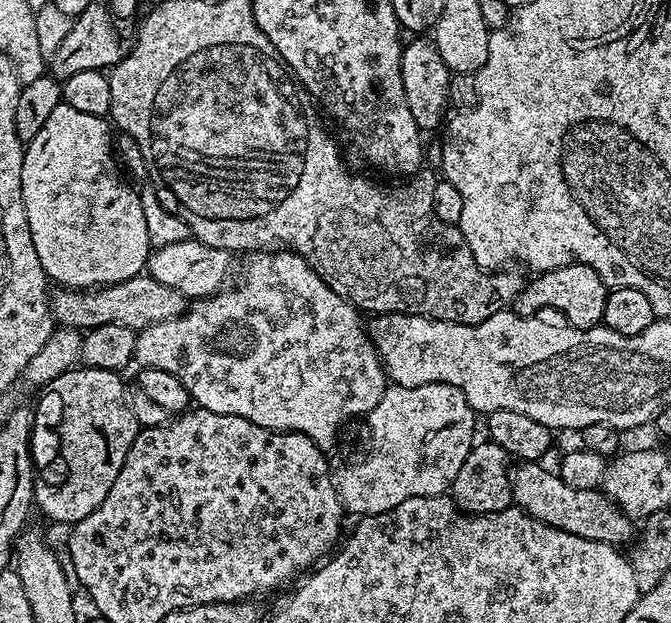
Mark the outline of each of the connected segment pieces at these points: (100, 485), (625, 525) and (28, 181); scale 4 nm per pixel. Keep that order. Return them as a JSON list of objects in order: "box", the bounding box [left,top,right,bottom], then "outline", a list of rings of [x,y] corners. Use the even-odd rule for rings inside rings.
[{"box":[32,366,138,524],"outline":[[[77,366],[69,370],[66,374],[62,374],[58,378],[54,378],[41,392],[40,401],[34,404],[34,415],[32,418],[32,462],[34,465],[34,504],[37,509],[41,508],[48,520],[58,524],[77,524],[82,518],[86,518],[86,514],[90,514],[94,510],[98,510],[98,506],[102,506],[102,502],[106,498],[106,494],[110,494],[110,486],[114,486],[114,478],[118,478],[118,470],[122,470],[122,462],[126,462],[126,454],[130,450],[130,446],[134,442],[138,431],[138,425],[134,414],[128,405],[126,395],[126,384],[123,384],[121,373],[111,372],[110,370],[102,370],[101,368],[89,368],[87,366]]]},{"box":[511,462,633,546],"outline":[[[520,462],[511,469],[512,503],[515,507],[546,526],[566,530],[566,534],[578,534],[578,538],[586,538],[590,542],[624,546],[624,543],[627,545],[633,539],[633,520],[603,491],[595,488],[574,490],[574,486],[566,486],[566,482],[562,482],[560,475],[553,469],[551,472],[544,466],[540,462]]]},{"box":[22,102,152,290],"outline":[[[62,102],[54,114],[50,114],[41,132],[27,141],[24,149],[22,198],[26,206],[30,238],[34,238],[38,262],[42,262],[42,270],[53,285],[95,290],[141,275],[148,263],[152,243],[146,230],[146,214],[142,214],[140,193],[127,184],[129,181],[118,167],[114,140],[111,135],[108,137],[108,128],[110,124],[105,117],[82,114],[74,110],[74,106]]]}]

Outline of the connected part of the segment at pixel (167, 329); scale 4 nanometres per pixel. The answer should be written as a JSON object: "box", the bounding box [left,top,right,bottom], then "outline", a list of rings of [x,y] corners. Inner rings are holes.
{"box":[135,250,390,453],"outline":[[[265,250],[257,252],[251,257],[252,265],[244,276],[244,285],[233,292],[221,290],[215,296],[205,296],[197,299],[196,304],[189,307],[178,318],[170,318],[166,322],[158,322],[149,328],[139,329],[136,337],[135,363],[140,368],[157,368],[158,370],[170,370],[182,386],[192,396],[192,404],[210,410],[214,414],[230,414],[238,418],[246,418],[258,426],[268,428],[272,432],[300,432],[306,438],[310,438],[325,452],[331,453],[338,443],[338,433],[345,422],[353,418],[359,418],[369,412],[382,398],[385,388],[390,381],[384,364],[380,361],[376,347],[372,344],[372,337],[366,327],[365,317],[359,308],[354,307],[348,300],[343,300],[313,268],[308,265],[296,252],[291,250]]]}

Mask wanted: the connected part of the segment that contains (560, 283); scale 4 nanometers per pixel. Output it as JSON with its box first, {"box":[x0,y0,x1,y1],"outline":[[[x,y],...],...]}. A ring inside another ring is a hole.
{"box":[514,263,609,328],"outline":[[[570,263],[531,277],[518,294],[514,310],[519,316],[533,316],[543,308],[553,308],[576,328],[595,328],[603,321],[609,285],[589,264]]]}

